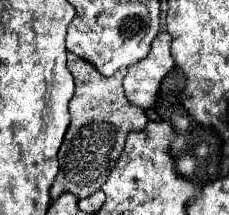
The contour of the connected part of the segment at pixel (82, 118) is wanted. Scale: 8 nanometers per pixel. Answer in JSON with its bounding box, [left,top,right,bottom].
[51,53,149,199]

